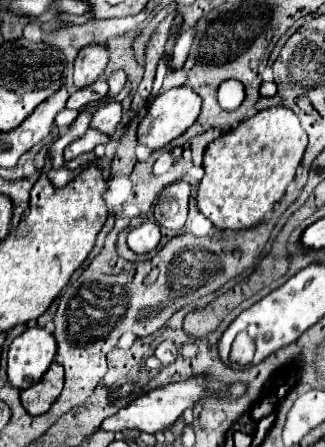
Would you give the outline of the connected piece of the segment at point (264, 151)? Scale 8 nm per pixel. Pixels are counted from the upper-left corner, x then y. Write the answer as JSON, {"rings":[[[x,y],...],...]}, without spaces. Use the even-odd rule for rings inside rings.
{"rings":[[[272,106],[242,120],[204,150],[204,178],[198,184],[198,210],[220,230],[248,230],[284,196],[306,150],[306,132],[298,116],[284,106]]]}

